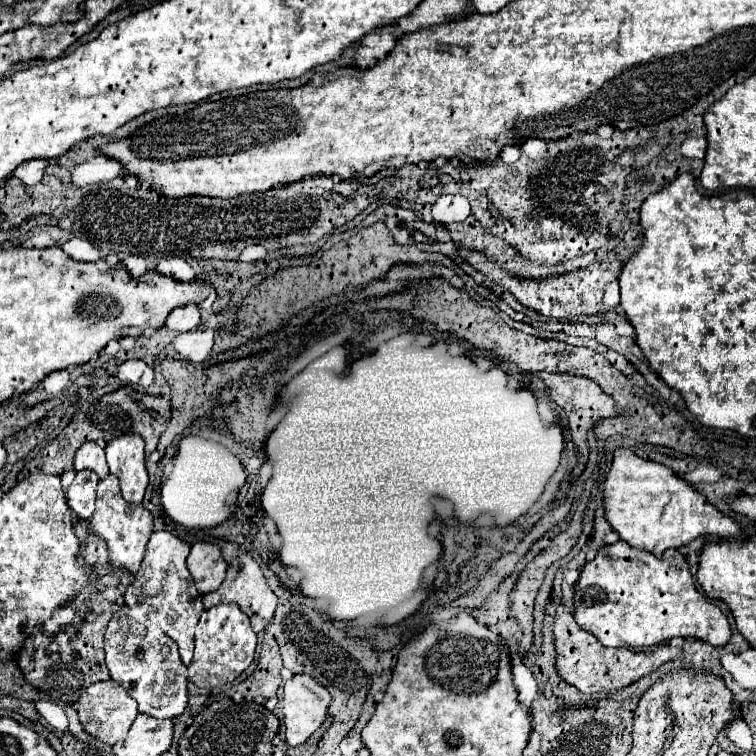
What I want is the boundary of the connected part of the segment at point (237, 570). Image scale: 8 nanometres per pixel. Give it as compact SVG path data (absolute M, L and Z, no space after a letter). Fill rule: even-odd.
M243 554L243 556L235 558L227 568L227 576L225 576L223 584L215 592L203 596L205 608L211 608L211 606L217 606L217 604L223 604L223 602L237 604L249 616L251 628L255 632L261 632L273 620L273 612L275 612L275 606L277 606L277 596L269 590L269 586L265 582L265 576L261 572L261 566L249 554Z

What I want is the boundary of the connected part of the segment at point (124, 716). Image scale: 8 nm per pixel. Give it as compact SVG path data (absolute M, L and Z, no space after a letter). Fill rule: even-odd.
M115 680L97 682L97 684L91 684L89 688L85 688L85 692L77 700L75 708L79 712L79 720L85 728L85 732L105 744L115 744L123 736L127 736L127 732L137 716L135 700Z

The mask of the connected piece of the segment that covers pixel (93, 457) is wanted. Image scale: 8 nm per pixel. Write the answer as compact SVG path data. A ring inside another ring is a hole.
M85 442L75 454L75 470L91 470L103 480L109 474L105 462L105 450L95 442Z

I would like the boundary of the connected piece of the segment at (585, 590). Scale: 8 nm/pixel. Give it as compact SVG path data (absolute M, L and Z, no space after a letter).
M623 540L611 546L603 546L597 552L597 556L583 566L573 598L575 598L573 614L577 624L587 632L591 632L603 646L647 648L663 644L673 636L683 636L683 638L703 640L715 648L721 648L731 638L731 626L725 612L697 590L689 564L679 550L669 550L665 552L663 558L657 558L647 550L631 548Z

